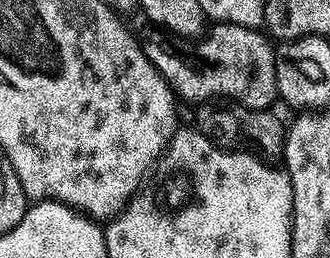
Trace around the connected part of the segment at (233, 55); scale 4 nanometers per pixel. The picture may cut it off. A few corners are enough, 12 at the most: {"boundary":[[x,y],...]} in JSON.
{"boundary":[[221,22],[194,40],[151,28],[145,56],[182,101],[277,98],[276,51]]}

